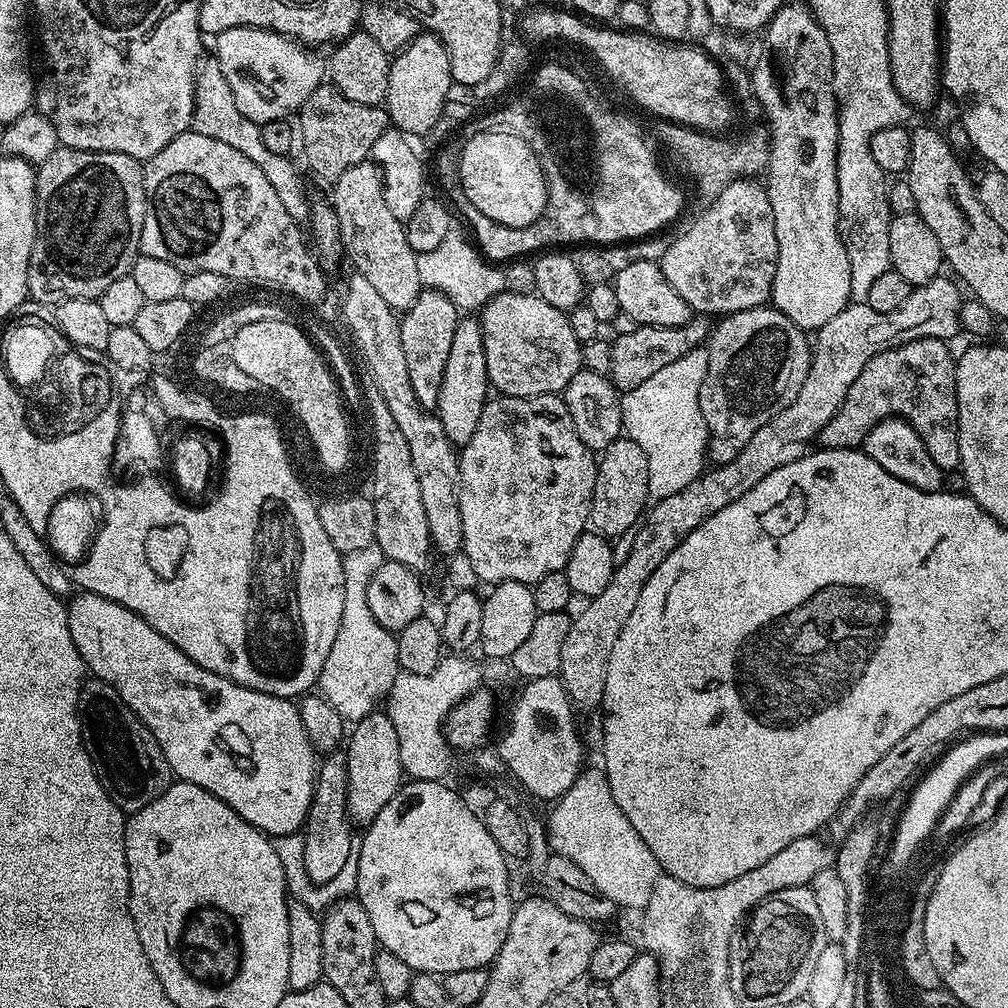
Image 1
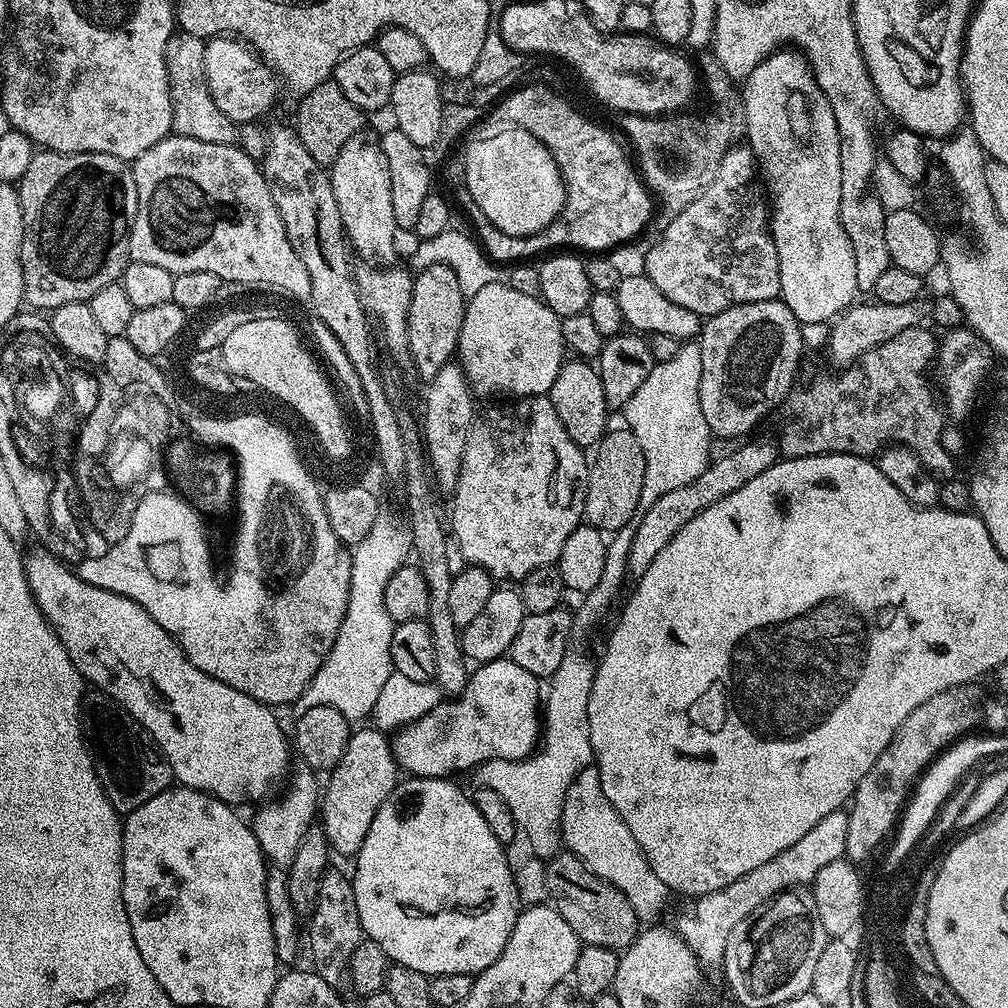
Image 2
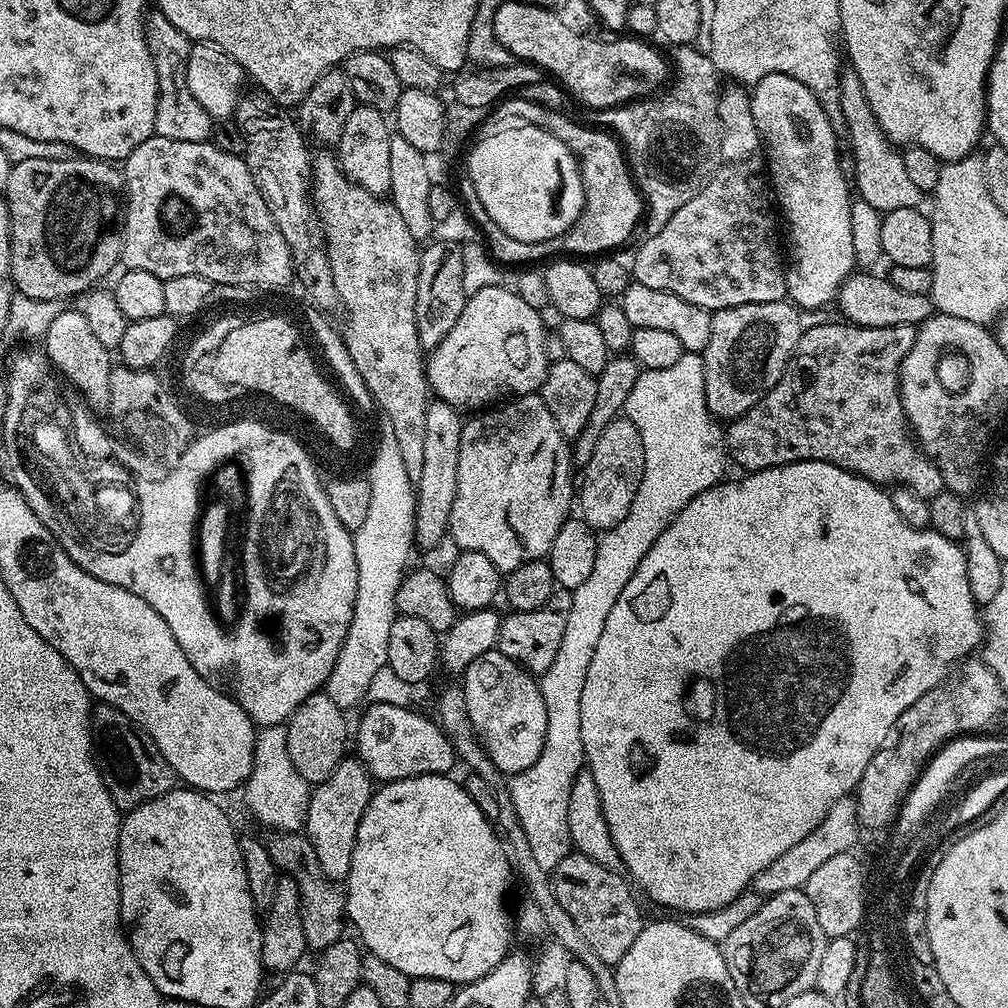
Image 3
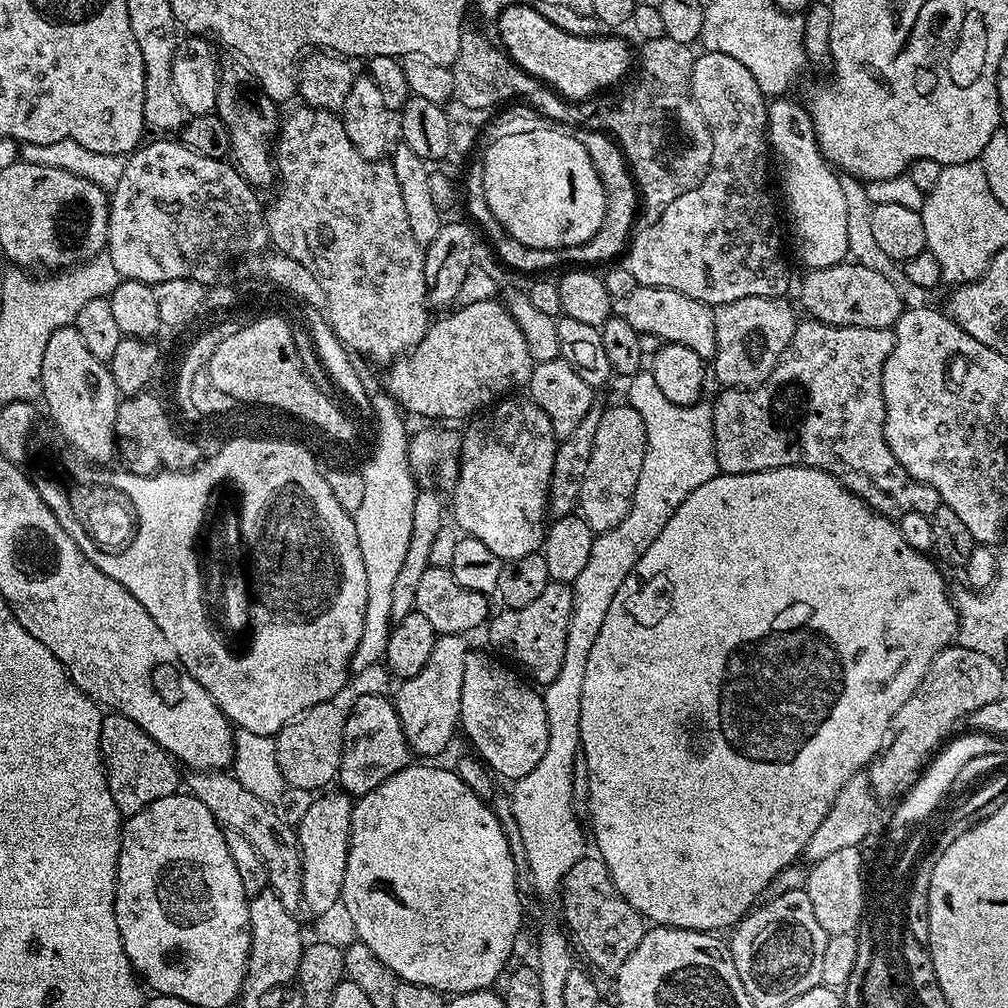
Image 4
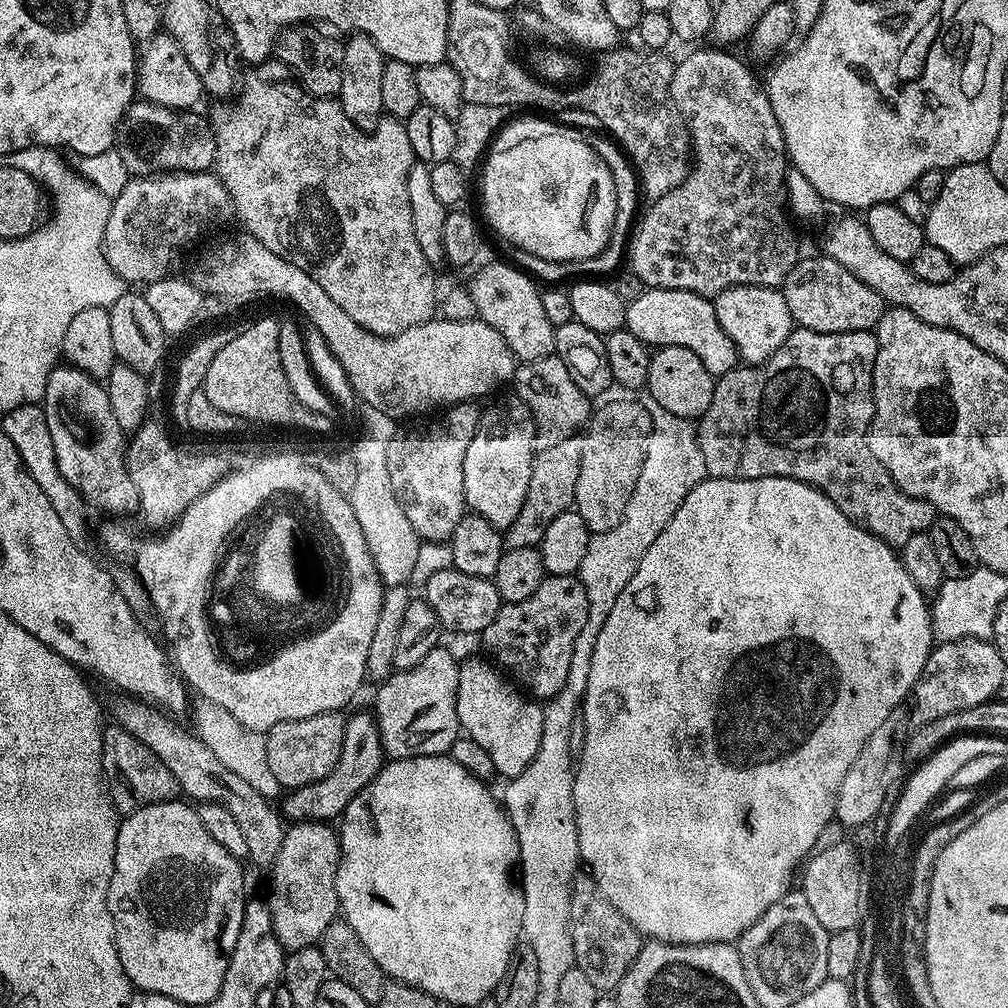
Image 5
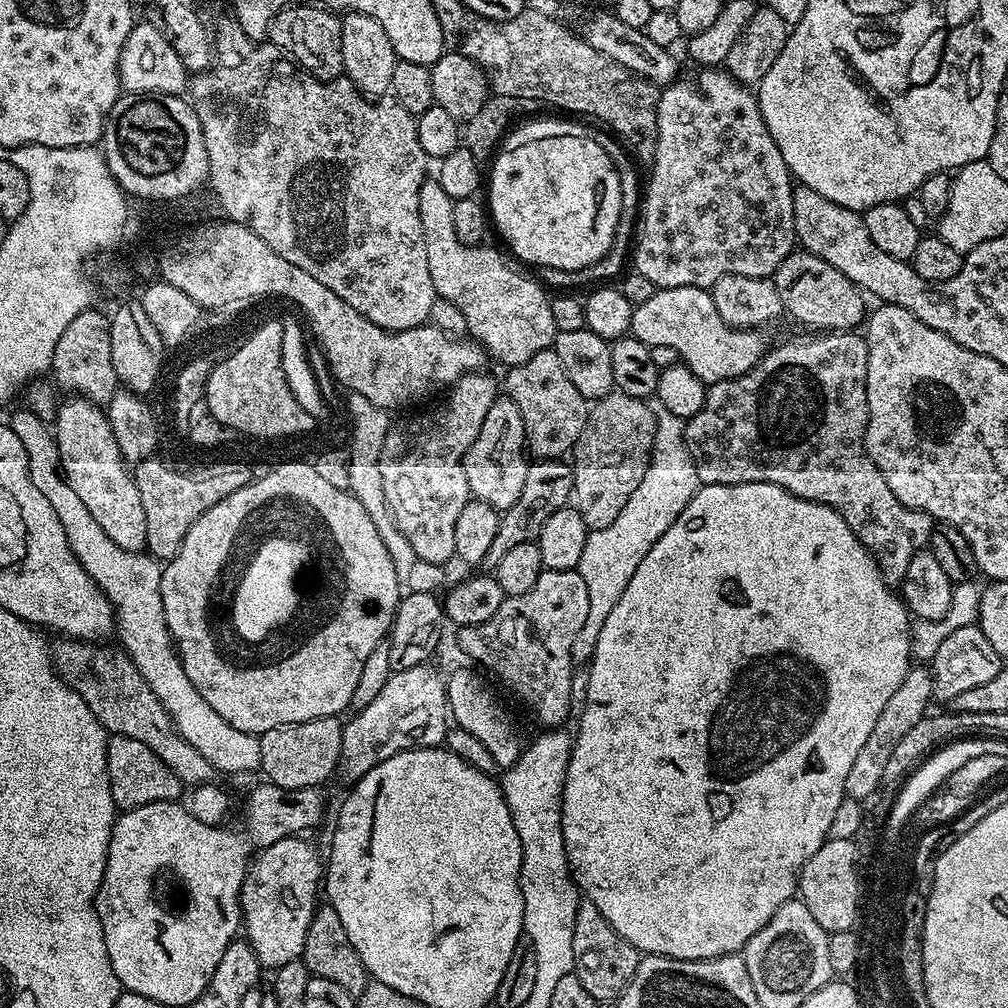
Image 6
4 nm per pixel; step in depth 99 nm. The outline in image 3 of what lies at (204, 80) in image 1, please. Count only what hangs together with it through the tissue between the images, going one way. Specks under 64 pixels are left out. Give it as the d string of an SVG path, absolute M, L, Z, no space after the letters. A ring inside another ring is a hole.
M152 10L147 13L144 21L144 33L146 34L146 46L150 50L150 58L154 66L154 74L158 78L158 102L154 114L154 133L162 138L174 138L174 142L208 142L214 136L214 121L202 106L198 106L198 100L190 94L190 86L186 82L186 62L193 46L193 41L188 39L166 14Z

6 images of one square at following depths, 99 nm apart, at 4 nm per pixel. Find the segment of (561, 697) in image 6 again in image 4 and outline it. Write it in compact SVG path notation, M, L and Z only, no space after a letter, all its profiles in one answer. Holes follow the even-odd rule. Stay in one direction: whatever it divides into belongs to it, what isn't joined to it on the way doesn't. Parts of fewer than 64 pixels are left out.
M550 582L546 590L542 590L540 597L530 602L530 606L524 606L522 609L504 608L497 616L495 613L487 625L486 633L488 632L489 642L497 649L492 648L505 661L511 662L517 669L525 668L537 685L547 686L554 682L554 678L558 678L558 670L562 670L562 658L566 655L566 634L571 617L571 587Z

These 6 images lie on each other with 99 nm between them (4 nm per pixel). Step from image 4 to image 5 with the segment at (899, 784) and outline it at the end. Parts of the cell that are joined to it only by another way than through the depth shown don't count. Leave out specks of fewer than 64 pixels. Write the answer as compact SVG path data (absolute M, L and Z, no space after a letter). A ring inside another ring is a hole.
M962 638L936 644L914 689L917 721L925 724L933 716L961 712L970 706L984 704L989 698L995 697L1001 685L1006 682L1004 672L1006 665L991 640Z

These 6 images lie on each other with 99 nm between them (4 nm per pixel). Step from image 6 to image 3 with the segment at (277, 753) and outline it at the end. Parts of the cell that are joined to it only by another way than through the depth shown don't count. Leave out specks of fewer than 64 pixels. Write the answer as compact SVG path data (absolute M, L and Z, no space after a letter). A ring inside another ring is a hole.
M321 690L306 698L294 715L288 717L286 725L290 762L308 785L315 786L330 778L349 751L350 728L348 732L348 720L344 716L347 716L345 709L340 708L327 691Z

